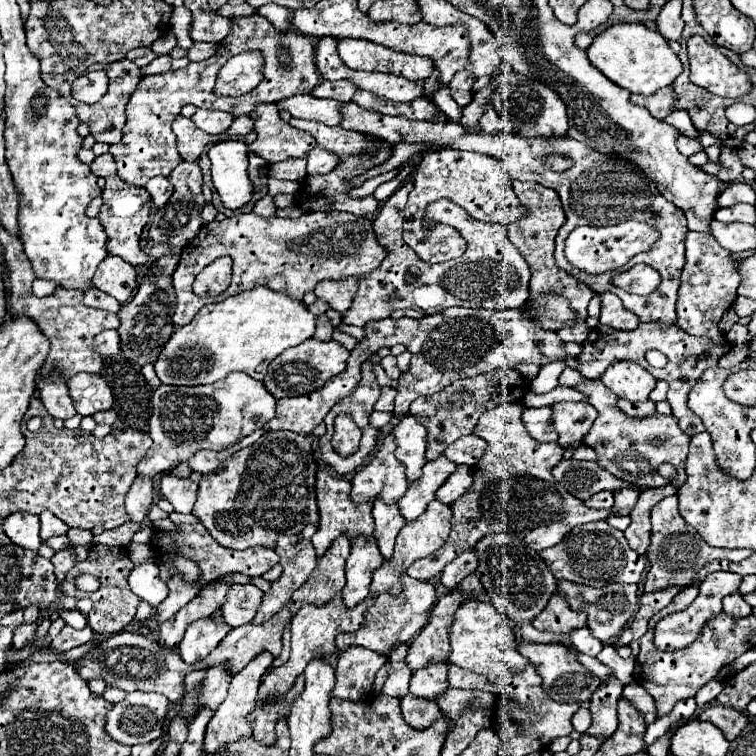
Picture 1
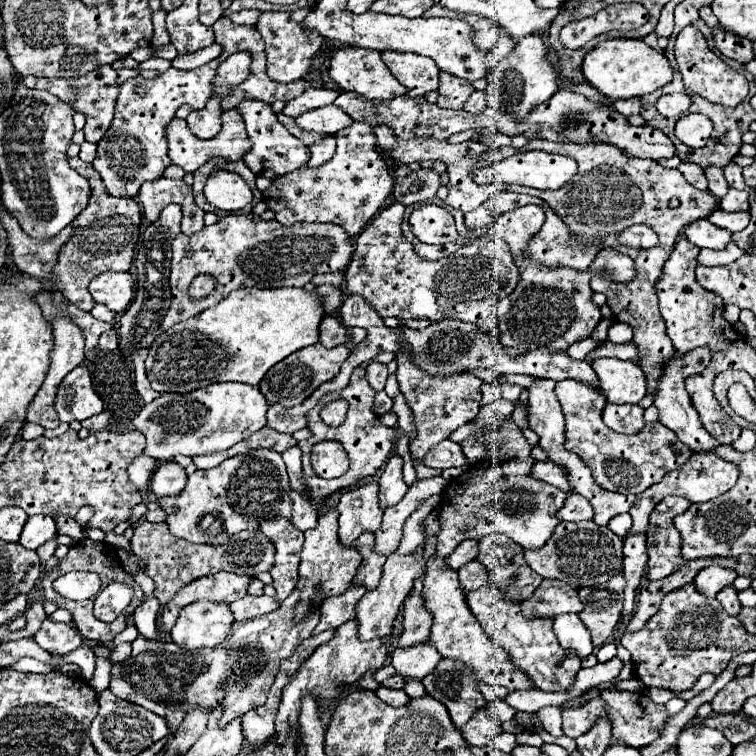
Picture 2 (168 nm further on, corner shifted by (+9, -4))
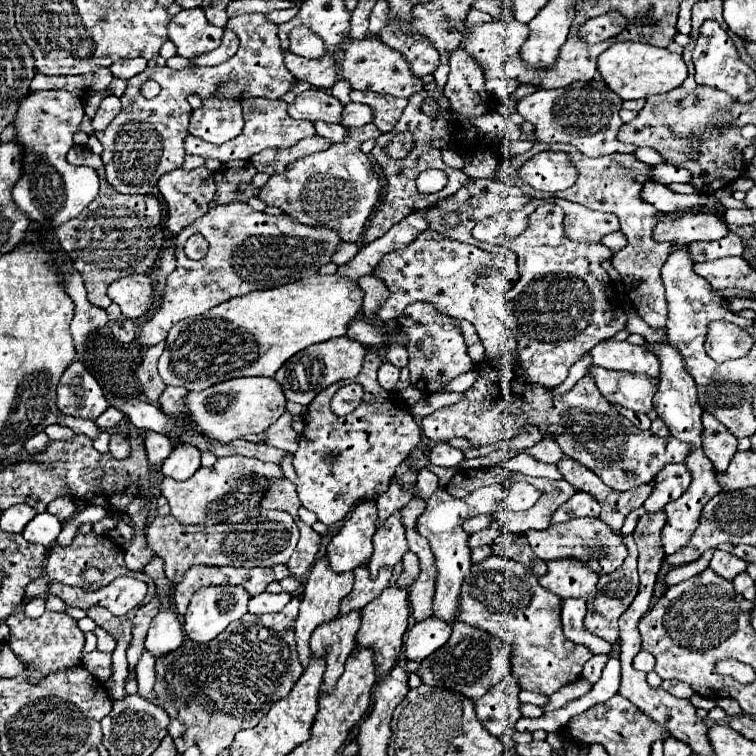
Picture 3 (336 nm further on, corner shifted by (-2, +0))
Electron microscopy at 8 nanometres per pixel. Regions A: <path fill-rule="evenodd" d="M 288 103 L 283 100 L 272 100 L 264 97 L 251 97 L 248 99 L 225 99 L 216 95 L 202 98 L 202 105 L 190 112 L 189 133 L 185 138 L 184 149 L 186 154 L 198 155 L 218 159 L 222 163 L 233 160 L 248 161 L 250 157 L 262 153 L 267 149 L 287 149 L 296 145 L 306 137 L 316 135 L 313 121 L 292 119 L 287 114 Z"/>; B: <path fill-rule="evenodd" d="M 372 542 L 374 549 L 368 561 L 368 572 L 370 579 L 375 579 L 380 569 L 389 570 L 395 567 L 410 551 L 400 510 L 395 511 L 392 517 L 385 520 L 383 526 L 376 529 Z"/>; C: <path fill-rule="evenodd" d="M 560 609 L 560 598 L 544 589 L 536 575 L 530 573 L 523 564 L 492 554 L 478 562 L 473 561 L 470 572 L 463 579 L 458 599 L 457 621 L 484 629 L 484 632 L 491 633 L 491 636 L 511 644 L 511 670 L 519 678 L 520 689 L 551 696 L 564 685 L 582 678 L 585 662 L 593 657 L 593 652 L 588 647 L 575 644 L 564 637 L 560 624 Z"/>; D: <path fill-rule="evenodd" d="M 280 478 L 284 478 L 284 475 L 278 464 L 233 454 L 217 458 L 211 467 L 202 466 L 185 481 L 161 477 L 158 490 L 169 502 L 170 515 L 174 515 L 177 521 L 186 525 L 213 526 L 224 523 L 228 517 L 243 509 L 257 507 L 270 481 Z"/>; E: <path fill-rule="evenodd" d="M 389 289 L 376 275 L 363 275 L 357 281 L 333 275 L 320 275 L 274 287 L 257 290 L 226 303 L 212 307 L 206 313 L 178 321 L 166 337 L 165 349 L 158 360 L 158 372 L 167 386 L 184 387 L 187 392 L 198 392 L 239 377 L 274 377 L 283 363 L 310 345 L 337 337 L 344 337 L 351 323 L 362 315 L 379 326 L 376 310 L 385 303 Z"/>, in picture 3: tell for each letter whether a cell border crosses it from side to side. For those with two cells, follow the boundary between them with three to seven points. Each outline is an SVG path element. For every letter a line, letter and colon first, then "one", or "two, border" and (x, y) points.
A: two, border (240, 100), (243, 125), (237, 136), (221, 143), (214, 143), (190, 135)
B: one
C: one
D: one
E: two, border (357, 281), (358, 286), (363, 292), (361, 314)

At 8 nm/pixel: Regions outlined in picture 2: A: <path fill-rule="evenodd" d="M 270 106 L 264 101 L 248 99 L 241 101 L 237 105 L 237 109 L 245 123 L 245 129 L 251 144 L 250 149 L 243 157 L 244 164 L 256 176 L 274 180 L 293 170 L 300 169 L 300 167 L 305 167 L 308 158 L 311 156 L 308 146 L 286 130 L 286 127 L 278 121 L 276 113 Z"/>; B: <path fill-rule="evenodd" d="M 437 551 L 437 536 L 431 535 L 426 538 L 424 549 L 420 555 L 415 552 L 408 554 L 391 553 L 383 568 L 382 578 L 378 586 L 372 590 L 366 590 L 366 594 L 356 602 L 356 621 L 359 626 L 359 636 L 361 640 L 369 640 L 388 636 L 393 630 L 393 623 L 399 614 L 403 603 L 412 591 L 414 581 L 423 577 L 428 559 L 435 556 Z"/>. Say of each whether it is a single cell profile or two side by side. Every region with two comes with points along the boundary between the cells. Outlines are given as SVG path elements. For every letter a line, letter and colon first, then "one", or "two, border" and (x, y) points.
A: one
B: one

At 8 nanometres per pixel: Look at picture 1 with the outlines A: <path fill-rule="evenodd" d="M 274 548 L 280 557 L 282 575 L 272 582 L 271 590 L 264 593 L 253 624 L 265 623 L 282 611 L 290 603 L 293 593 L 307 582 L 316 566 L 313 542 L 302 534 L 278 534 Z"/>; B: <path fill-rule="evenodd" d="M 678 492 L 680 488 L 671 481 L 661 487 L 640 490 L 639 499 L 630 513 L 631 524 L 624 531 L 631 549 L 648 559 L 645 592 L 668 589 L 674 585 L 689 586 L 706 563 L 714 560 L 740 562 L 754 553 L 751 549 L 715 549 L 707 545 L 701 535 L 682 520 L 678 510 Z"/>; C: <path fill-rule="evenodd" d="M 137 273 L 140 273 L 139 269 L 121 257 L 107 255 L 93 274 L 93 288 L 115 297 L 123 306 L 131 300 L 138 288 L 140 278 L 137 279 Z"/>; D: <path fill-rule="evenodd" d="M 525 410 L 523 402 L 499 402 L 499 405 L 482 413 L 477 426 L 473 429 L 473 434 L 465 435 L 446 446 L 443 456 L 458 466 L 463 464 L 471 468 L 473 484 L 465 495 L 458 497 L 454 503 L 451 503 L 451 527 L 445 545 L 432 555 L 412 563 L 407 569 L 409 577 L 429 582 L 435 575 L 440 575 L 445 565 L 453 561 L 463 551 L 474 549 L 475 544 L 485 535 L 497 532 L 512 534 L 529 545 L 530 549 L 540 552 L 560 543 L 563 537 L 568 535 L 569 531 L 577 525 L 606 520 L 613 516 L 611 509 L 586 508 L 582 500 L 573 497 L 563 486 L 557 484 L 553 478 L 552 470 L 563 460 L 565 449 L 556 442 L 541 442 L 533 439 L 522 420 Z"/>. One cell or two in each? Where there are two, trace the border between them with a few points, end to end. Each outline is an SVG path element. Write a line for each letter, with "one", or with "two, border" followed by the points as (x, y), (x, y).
A: one
B: two, border (676, 495), (665, 496), (650, 510), (651, 536), (649, 546), (645, 551), (646, 555)
C: one
D: two, border (472, 434), (485, 442), (485, 448), (472, 468)

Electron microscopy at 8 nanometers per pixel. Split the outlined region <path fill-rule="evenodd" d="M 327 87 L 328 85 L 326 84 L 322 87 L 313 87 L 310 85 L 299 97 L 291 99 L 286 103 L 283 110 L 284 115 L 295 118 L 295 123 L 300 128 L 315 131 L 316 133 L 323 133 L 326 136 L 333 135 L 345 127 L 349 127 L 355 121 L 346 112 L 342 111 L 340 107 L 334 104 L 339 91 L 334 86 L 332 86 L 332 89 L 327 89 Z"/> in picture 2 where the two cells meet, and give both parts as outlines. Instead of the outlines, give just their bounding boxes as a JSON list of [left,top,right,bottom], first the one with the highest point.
[[284,85,339,117],[295,104,355,136]]

